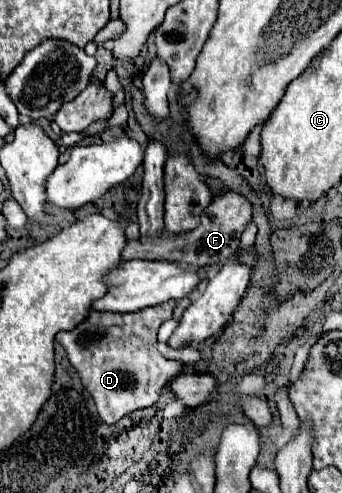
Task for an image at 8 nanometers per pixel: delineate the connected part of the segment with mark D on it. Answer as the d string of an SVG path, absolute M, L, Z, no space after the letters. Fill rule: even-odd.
M170 300L170 302L162 302L158 306L142 308L142 310L136 310L136 312L124 312L124 314L122 312L92 310L90 316L82 324L78 324L74 330L56 334L56 340L64 346L68 358L70 358L70 364L78 370L82 384L92 394L96 408L98 408L98 414L104 422L114 424L116 420L120 420L122 416L126 416L134 410L148 408L148 406L156 404L158 398L162 396L162 390L170 384L170 378L174 380L182 372L184 362L168 360L166 356L162 356L158 352L158 340L156 340L160 324L172 318L174 306L176 306L176 302Z

